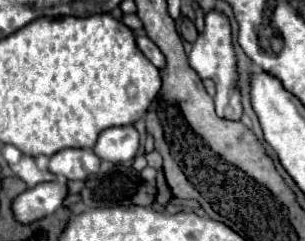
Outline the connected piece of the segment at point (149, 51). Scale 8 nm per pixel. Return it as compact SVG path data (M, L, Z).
M138 36L138 38L136 38L136 44L138 44L138 48L142 50L142 54L144 54L156 68L164 68L164 56L162 56L162 52L158 50L158 46L156 46L148 36Z

